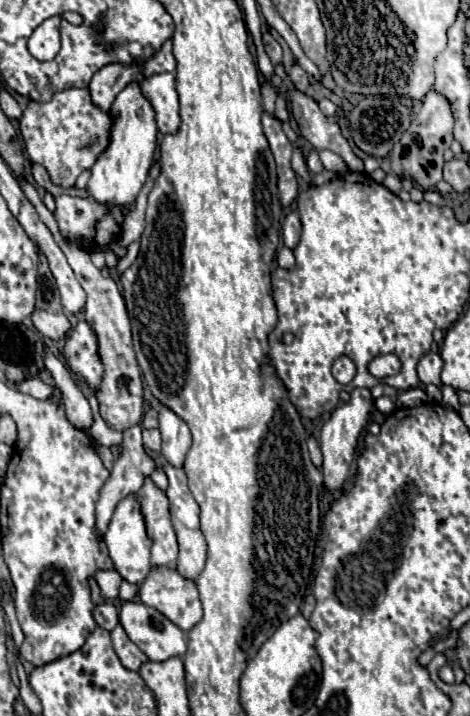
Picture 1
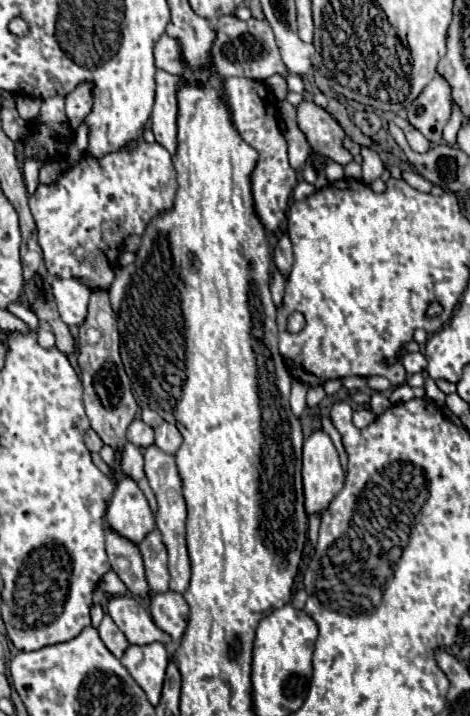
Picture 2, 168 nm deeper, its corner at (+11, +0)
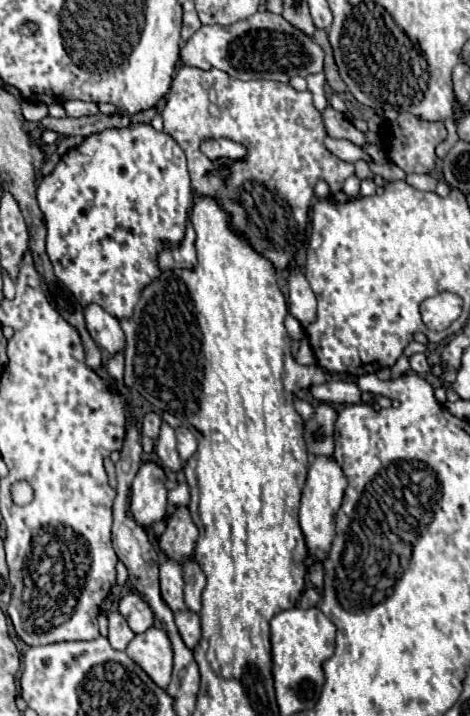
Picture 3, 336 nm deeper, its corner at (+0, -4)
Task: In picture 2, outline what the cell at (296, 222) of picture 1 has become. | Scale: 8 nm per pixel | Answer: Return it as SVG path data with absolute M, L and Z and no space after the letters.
M284 234L278 244L276 244L276 250L274 250L274 264L276 268L280 270L280 274L284 276L284 280L288 280L288 274L292 270L292 264L294 264L294 256L292 256L292 244L290 244L290 238Z

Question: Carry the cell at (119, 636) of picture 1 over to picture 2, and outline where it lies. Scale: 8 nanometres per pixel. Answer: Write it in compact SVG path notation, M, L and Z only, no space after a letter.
M104 614L98 632L100 632L100 638L102 638L102 642L106 644L106 648L108 648L116 658L122 658L124 650L128 648L128 640L126 640L126 636L120 632L120 628L114 624L114 620L112 620L108 614Z

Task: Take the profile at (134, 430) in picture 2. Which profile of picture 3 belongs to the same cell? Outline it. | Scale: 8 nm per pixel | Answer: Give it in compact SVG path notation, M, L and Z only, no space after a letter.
M155 412L145 414L143 418L143 436L149 436L151 440L159 438L159 426L161 426L161 416Z

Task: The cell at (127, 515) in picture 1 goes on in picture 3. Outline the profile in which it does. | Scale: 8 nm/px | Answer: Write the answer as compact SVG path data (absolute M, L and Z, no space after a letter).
M145 462L131 484L129 514L143 528L149 528L165 518L167 490L163 480L163 468L153 462Z

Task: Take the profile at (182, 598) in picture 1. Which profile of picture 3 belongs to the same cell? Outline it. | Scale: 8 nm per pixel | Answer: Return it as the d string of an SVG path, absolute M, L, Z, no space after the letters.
M181 610L175 612L175 624L179 628L179 634L183 638L183 642L189 648L195 648L199 638L201 638L201 622L199 622L199 614L191 612L191 610Z

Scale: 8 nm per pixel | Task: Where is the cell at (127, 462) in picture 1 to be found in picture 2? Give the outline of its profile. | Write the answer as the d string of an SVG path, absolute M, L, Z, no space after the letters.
M126 444L124 452L122 452L122 462L120 462L120 472L126 476L132 476L132 480L140 480L144 478L144 460L142 460L142 452L138 446L134 444Z

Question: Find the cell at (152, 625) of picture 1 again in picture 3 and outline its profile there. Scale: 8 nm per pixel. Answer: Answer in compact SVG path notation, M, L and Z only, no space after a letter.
M129 592L127 596L121 598L119 602L119 612L121 616L127 620L129 628L135 632L135 634L143 634L147 628L153 626L155 618L153 618L153 612L149 608L149 604L135 592Z

